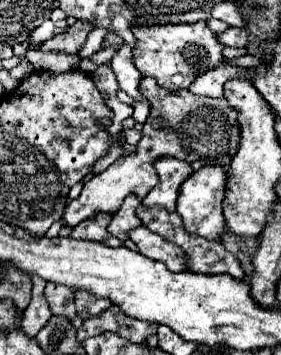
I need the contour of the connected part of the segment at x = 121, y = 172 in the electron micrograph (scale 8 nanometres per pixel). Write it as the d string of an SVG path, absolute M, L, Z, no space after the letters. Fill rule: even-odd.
M143 77L139 91L145 99L149 99L151 115L143 125L137 149L129 153L129 157L119 157L103 173L95 175L91 181L83 185L81 195L73 199L65 209L65 225L75 227L77 223L89 219L97 211L115 213L129 193L145 197L145 193L149 193L149 189L157 185L159 177L153 163L161 157L177 157L185 163L205 161L207 165L221 167L229 167L231 159L235 157L241 139L241 129L237 123L237 109L233 109L225 97L199 97L189 93L187 89L181 89L181 93L169 93L161 89L157 81L153 81L153 77Z

